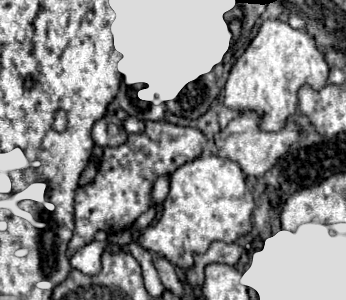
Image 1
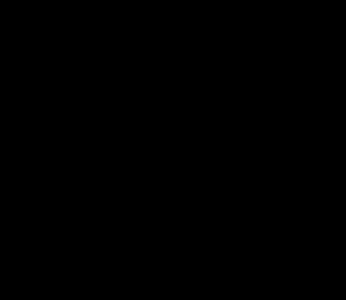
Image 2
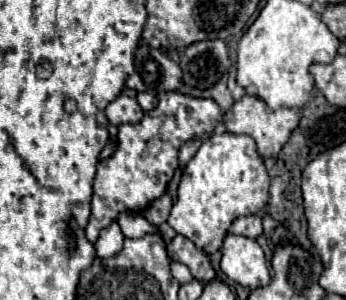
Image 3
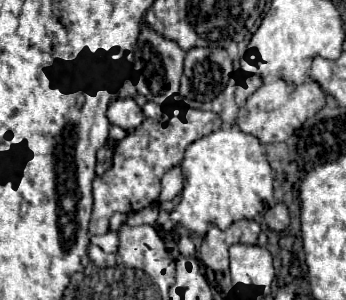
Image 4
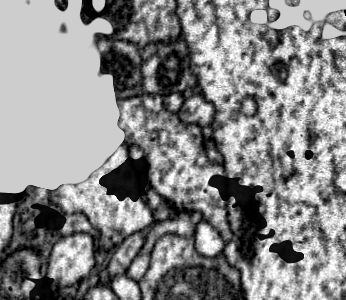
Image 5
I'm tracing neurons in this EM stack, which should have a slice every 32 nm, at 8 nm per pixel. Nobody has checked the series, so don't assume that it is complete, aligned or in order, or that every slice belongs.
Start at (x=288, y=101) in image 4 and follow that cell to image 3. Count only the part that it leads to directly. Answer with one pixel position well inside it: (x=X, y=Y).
(x=271, y=129)

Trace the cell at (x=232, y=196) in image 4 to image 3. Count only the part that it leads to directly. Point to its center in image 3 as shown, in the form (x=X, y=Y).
(x=225, y=180)

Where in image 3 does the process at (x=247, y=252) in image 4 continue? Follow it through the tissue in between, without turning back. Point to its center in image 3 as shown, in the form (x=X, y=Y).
(x=243, y=261)

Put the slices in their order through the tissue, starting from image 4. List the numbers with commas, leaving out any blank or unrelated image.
4, 1, 5, 3

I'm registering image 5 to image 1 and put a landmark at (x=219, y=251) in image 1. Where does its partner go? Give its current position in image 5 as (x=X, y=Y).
(x=78, y=223)

